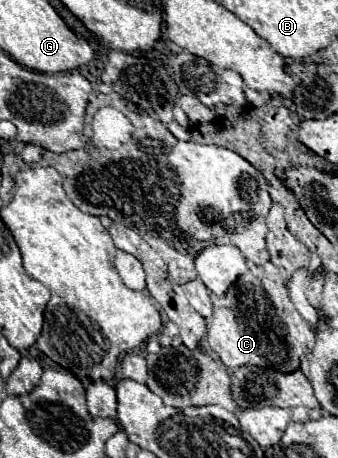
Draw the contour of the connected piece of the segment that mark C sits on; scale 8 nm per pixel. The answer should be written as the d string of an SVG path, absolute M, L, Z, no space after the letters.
M270 263L260 265L256 271L246 271L236 279L226 295L210 295L210 299L214 303L214 315L208 321L206 339L228 369L256 365L280 373L292 373L298 371L300 359L312 351L316 335L308 321L304 321L296 311L280 273Z

